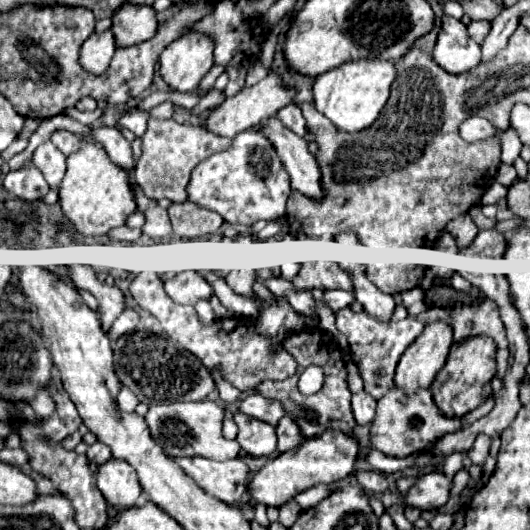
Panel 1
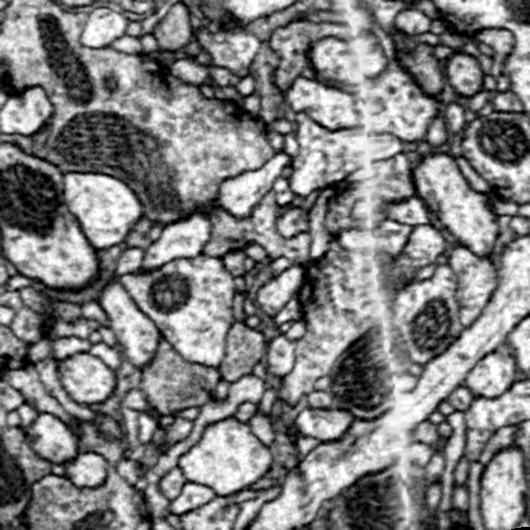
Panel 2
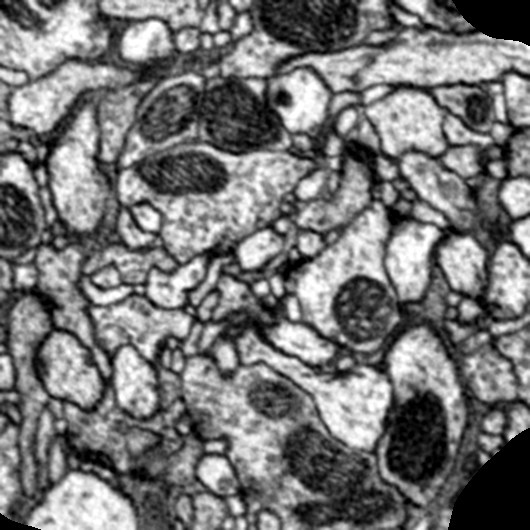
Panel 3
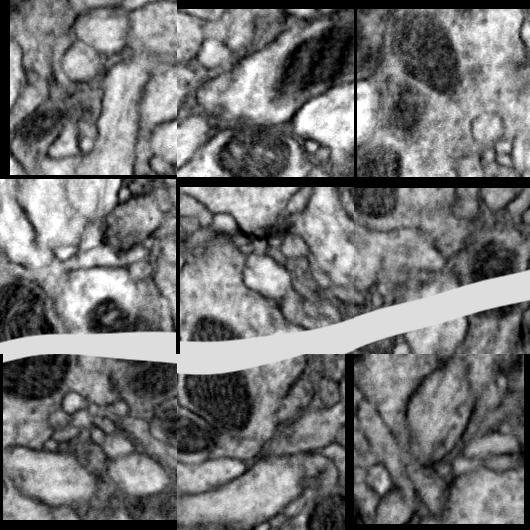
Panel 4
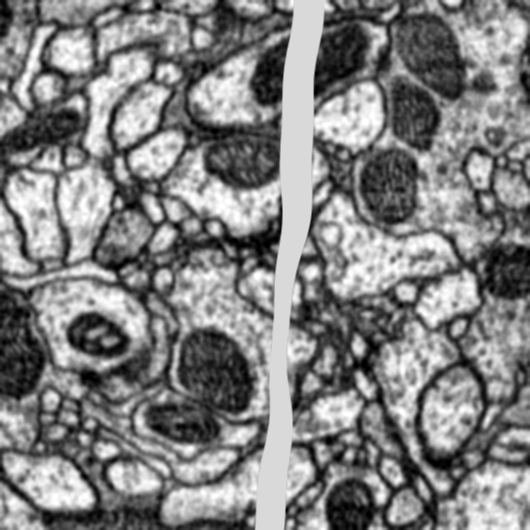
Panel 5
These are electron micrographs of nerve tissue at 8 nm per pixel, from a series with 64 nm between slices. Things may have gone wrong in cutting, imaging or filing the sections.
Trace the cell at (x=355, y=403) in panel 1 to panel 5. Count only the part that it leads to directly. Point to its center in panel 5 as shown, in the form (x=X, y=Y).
(x=329, y=414)

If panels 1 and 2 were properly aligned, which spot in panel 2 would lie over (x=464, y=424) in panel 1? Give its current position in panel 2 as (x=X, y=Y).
(x=390, y=41)

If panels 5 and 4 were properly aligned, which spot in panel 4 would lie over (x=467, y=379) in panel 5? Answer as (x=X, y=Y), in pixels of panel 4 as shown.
(x=450, y=385)

